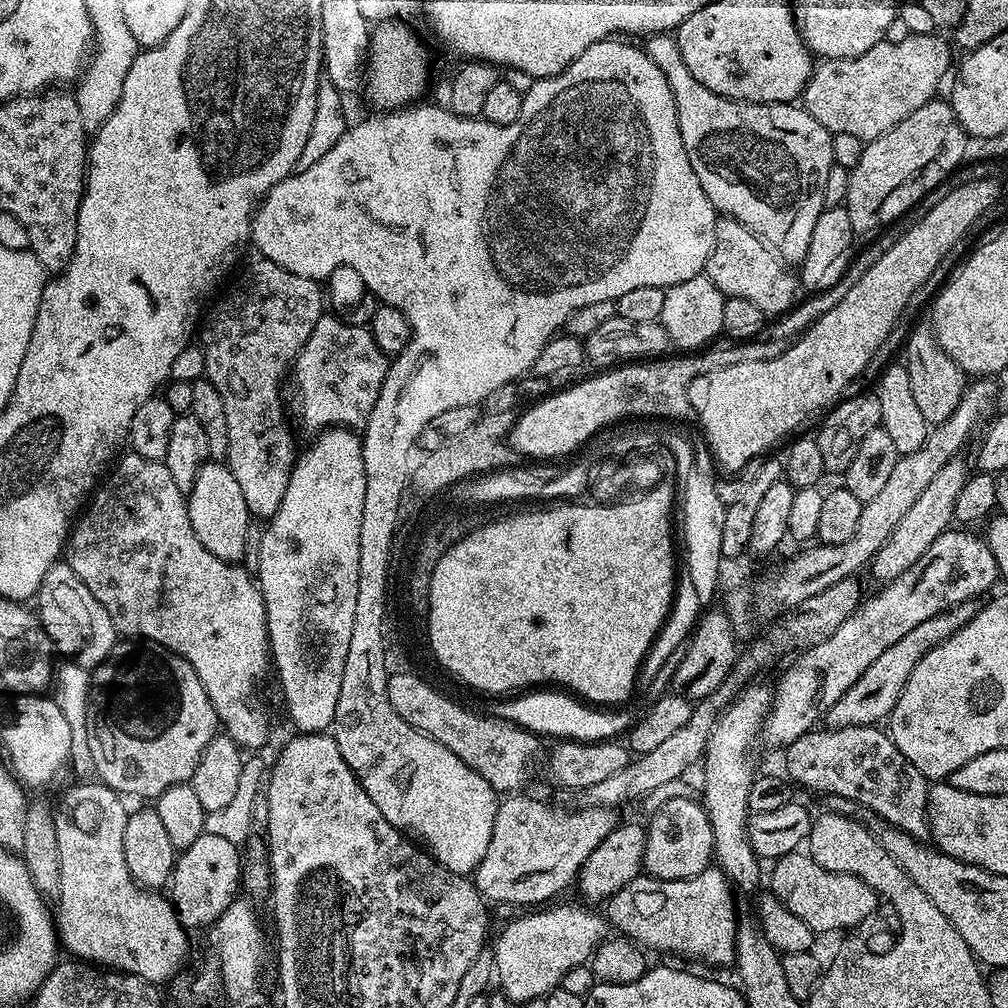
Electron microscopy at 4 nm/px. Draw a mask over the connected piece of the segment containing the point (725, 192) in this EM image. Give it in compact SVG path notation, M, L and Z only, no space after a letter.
M675 35L649 36L643 41L642 47L658 70L666 74L666 82L670 82L674 106L678 110L678 126L690 166L694 166L694 174L698 174L698 182L717 213L742 222L742 226L771 246L781 260L803 260L806 246L810 246L810 234L814 234L814 226L825 209L826 174L830 174L834 163L833 133L823 128L804 107L795 103L746 104L743 100L727 100L706 90L706 86L702 86L702 82L698 82L698 78L686 70L686 62L682 62Z

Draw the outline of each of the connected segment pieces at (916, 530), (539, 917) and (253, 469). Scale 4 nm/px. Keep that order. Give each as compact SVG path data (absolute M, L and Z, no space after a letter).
M960 458L948 460L946 466L942 466L942 470L934 474L930 486L926 486L926 490L922 490L922 494L914 498L914 506L906 510L902 522L894 526L894 534L890 534L890 538L873 556L870 571L874 579L889 582L898 578L903 572L910 570L910 566L914 566L914 562L918 562L918 558L922 558L926 550L930 550L934 538L938 538L953 527L956 518L954 501L957 500L958 493L969 475L970 469L960 461Z
M559 904L529 911L532 912L529 916L510 921L496 940L494 976L498 984L500 980L499 991L516 1006L547 996L559 985L562 974L566 974L570 966L588 964L597 946L606 939L606 920L601 913L599 916L576 904Z
M256 258L256 261L229 286L228 293L226 293L216 305L214 304L215 303L207 309L206 315L202 320L202 332L204 328L202 347L206 354L206 370L204 371L204 376L212 383L214 390L218 390L218 394L222 394L222 406L226 409L226 427L230 430L230 442L228 443L226 463L234 474L234 479L238 481L238 487L242 489L242 495L246 497L249 517L256 519L257 516L261 522L267 522L272 519L273 514L275 514L278 510L278 506L282 503L282 497L286 494L286 486L290 482L292 465L295 464L298 459L296 440L292 437L291 430L288 429L287 418L284 417L284 400L280 397L280 387L283 386L284 380L286 384L286 377L289 375L292 365L296 362L296 356L302 350L302 346L306 346L306 342L310 338L310 334L314 330L318 318L325 315L326 296L317 281L306 278L302 274L294 274L290 270L286 270L282 266L278 266L269 260Z

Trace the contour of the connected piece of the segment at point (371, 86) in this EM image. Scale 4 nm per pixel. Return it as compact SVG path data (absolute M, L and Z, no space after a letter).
M384 22L370 36L370 67L366 92L380 110L399 110L415 105L428 88L428 52L404 22Z

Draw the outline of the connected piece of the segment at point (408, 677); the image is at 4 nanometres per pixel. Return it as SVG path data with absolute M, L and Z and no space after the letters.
M393 671L388 677L388 697L394 710L410 726L419 732L434 738L446 750L450 750L470 770L482 774L486 782L498 794L516 794L528 780L528 771L532 768L532 759L540 752L541 737L527 728L512 723L511 720L501 720L492 714L479 716L460 704L455 704L448 696L443 696L438 689L423 675L415 671Z

